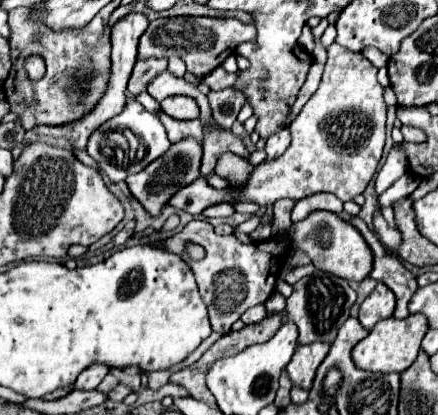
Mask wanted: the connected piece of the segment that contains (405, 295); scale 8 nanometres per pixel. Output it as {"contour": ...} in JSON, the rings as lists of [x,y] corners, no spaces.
{"contour":[[[354,216],[352,220],[354,228],[364,236],[366,244],[372,248],[374,252],[374,268],[370,272],[370,278],[386,284],[394,296],[396,296],[396,310],[394,310],[394,318],[406,318],[408,312],[408,302],[412,298],[412,294],[416,292],[418,284],[416,284],[416,276],[404,268],[404,264],[398,258],[390,258],[384,252],[384,246],[380,244],[380,240],[374,236],[374,232],[366,226],[364,220],[360,220],[358,216]]]}

